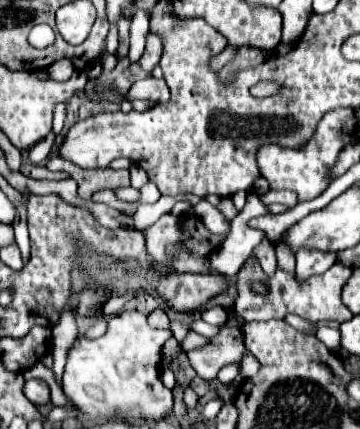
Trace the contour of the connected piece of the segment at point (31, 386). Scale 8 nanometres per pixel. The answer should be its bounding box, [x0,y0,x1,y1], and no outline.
[25,379,51,405]

